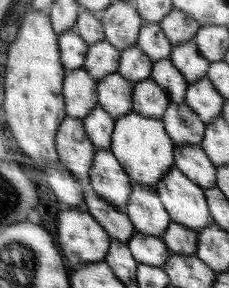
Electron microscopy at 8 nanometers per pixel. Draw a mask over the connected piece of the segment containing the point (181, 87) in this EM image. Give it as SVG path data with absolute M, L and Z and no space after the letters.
M169 58L152 63L150 78L166 92L170 102L175 104L185 102L186 90L189 84Z

